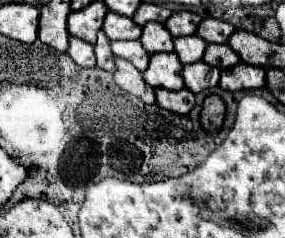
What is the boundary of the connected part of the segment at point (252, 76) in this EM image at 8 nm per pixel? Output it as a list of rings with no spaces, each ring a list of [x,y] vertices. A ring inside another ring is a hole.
[[[239,62],[237,66],[221,72],[219,86],[229,92],[263,88],[265,86],[265,70],[261,66],[251,66],[251,64]]]

